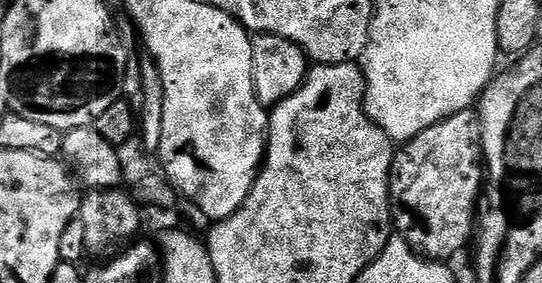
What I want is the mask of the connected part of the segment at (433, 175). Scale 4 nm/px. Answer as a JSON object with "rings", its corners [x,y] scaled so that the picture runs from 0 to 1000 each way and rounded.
{"rings":[[[856,385],[825,413],[821,428],[786,449],[764,491],[744,502],[729,530],[723,562],[723,788],[729,820],[749,845],[749,859],[769,894],[814,929],[839,901],[847,880],[865,876],[878,806],[886,636],[895,636],[886,537],[886,420],[871,385]]]}

